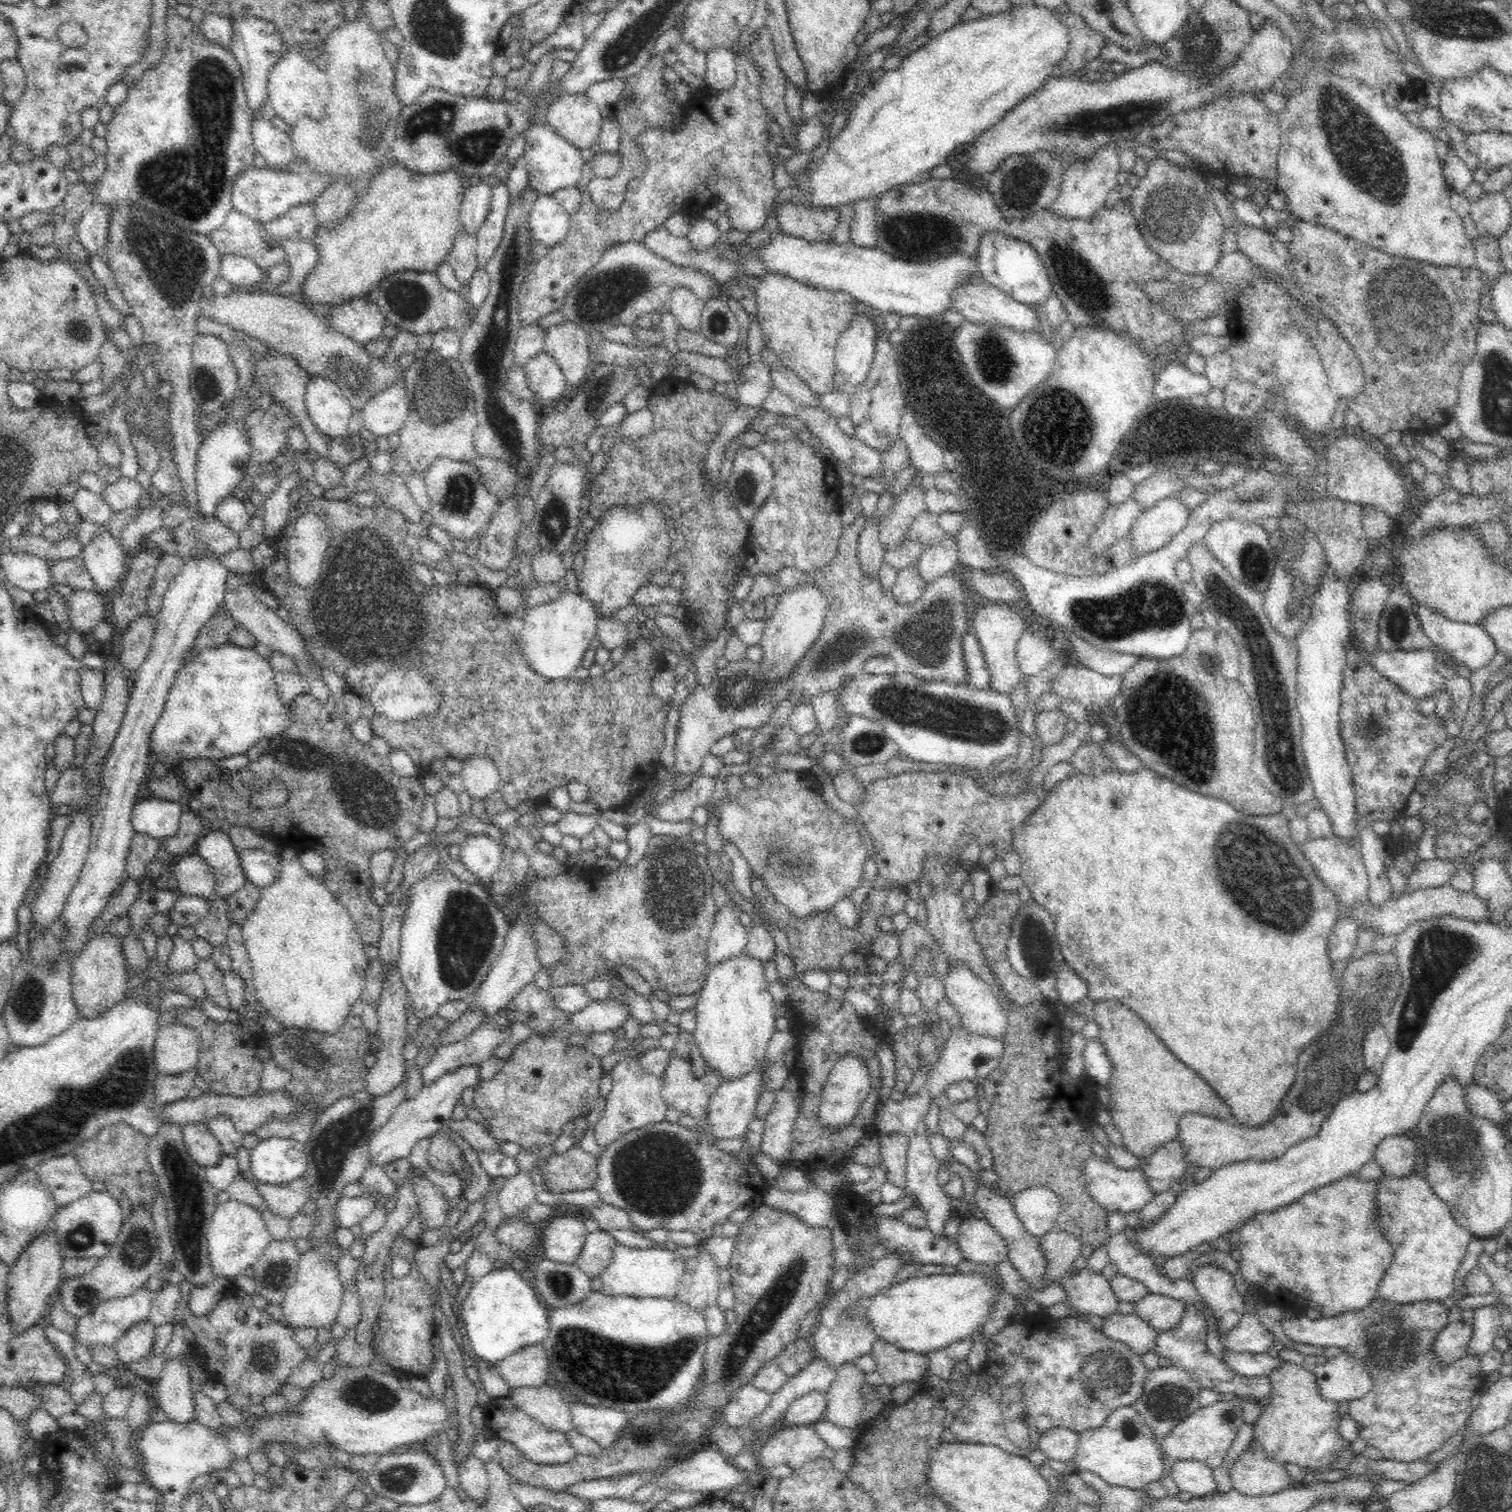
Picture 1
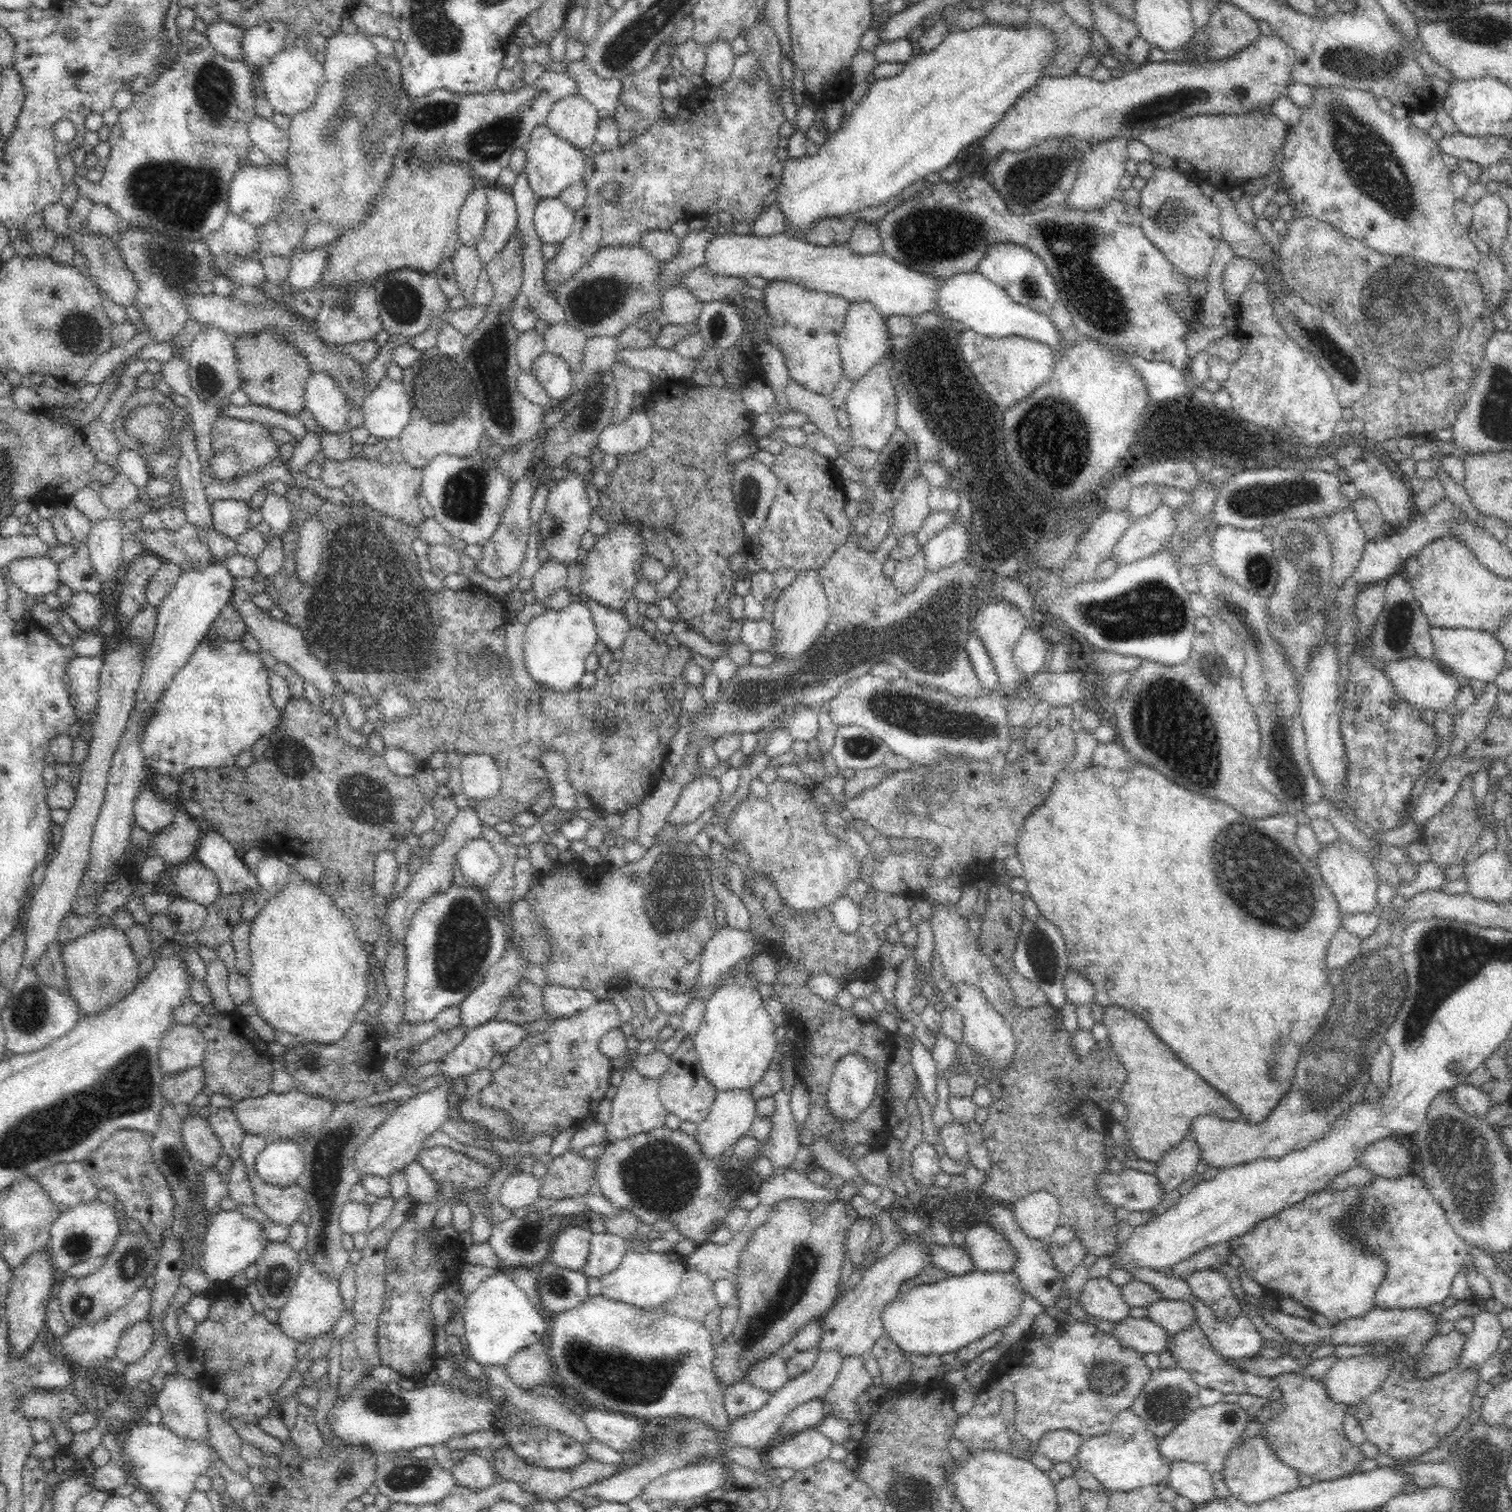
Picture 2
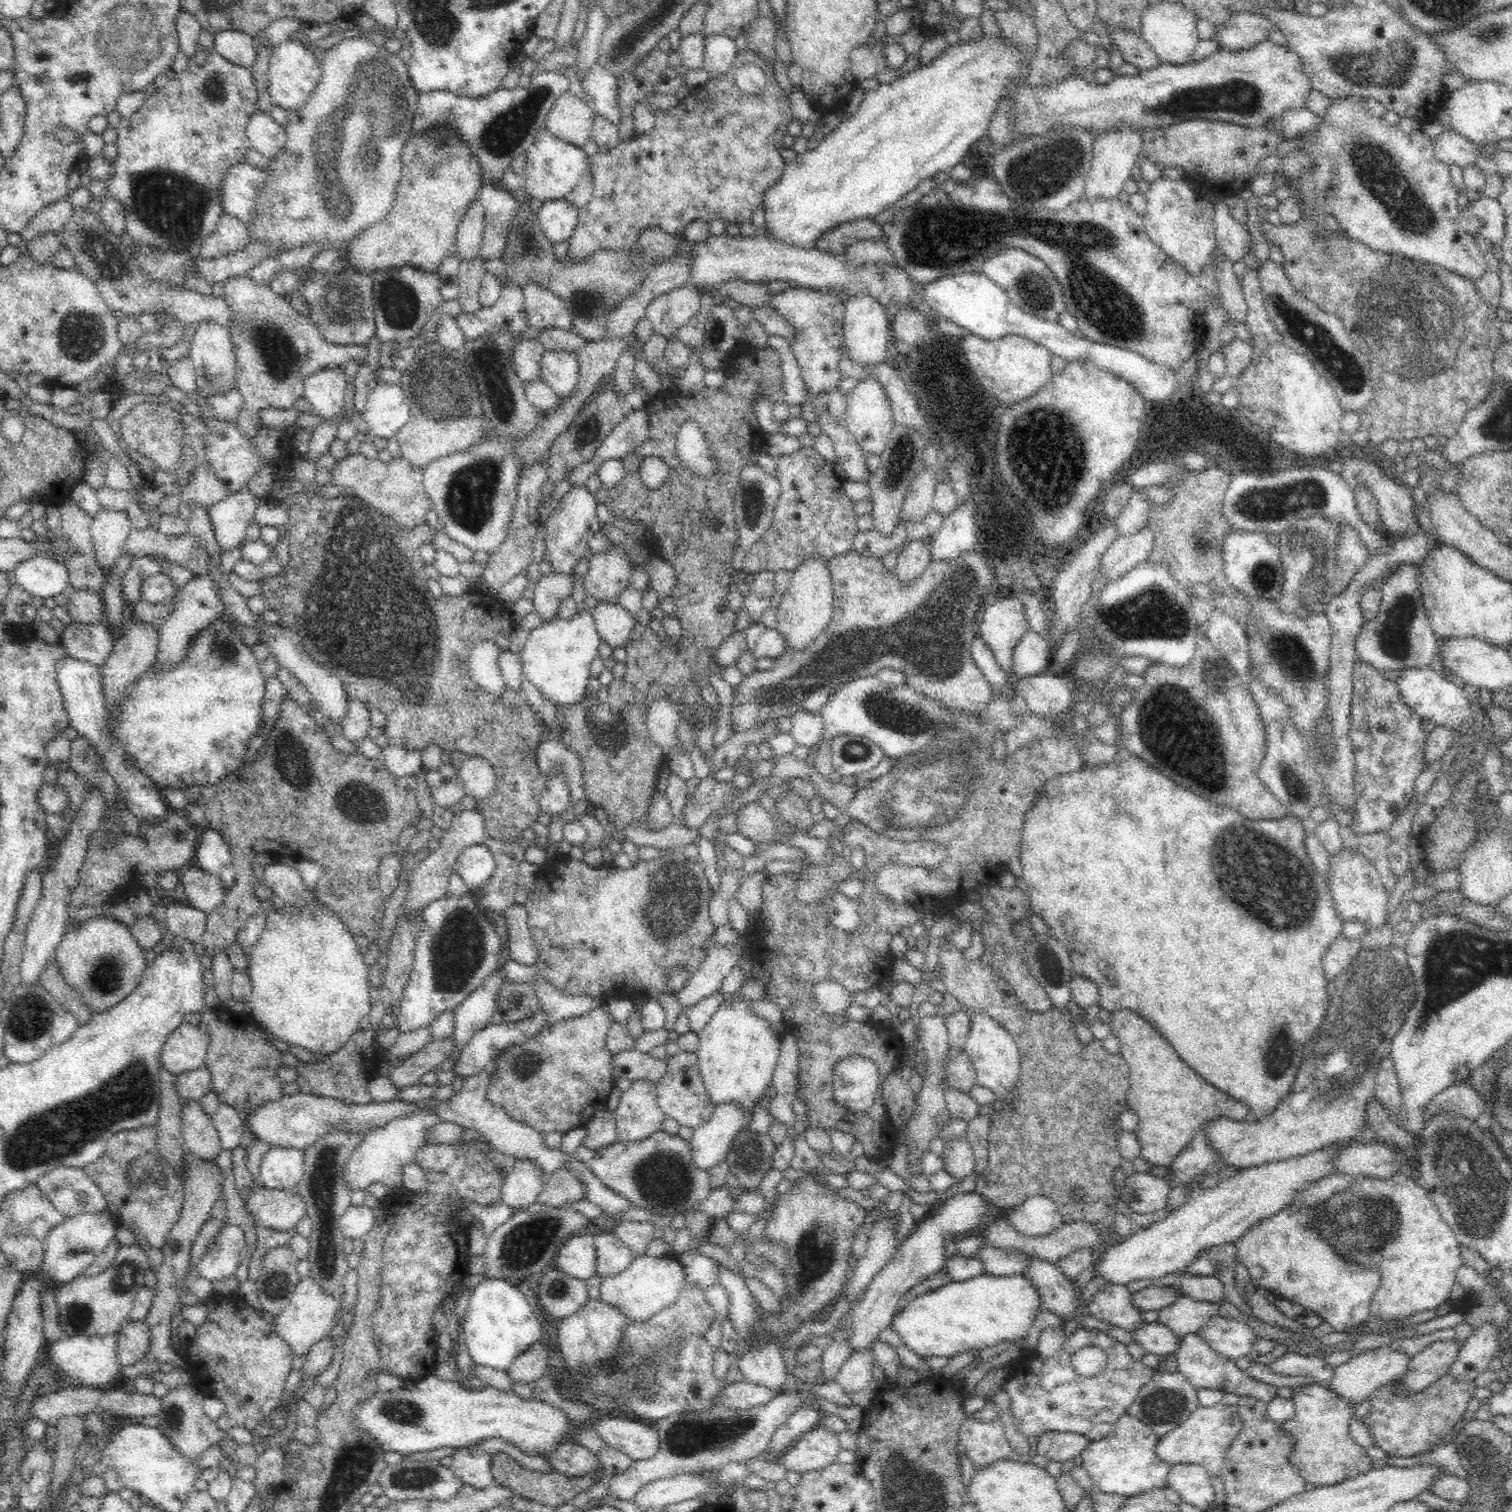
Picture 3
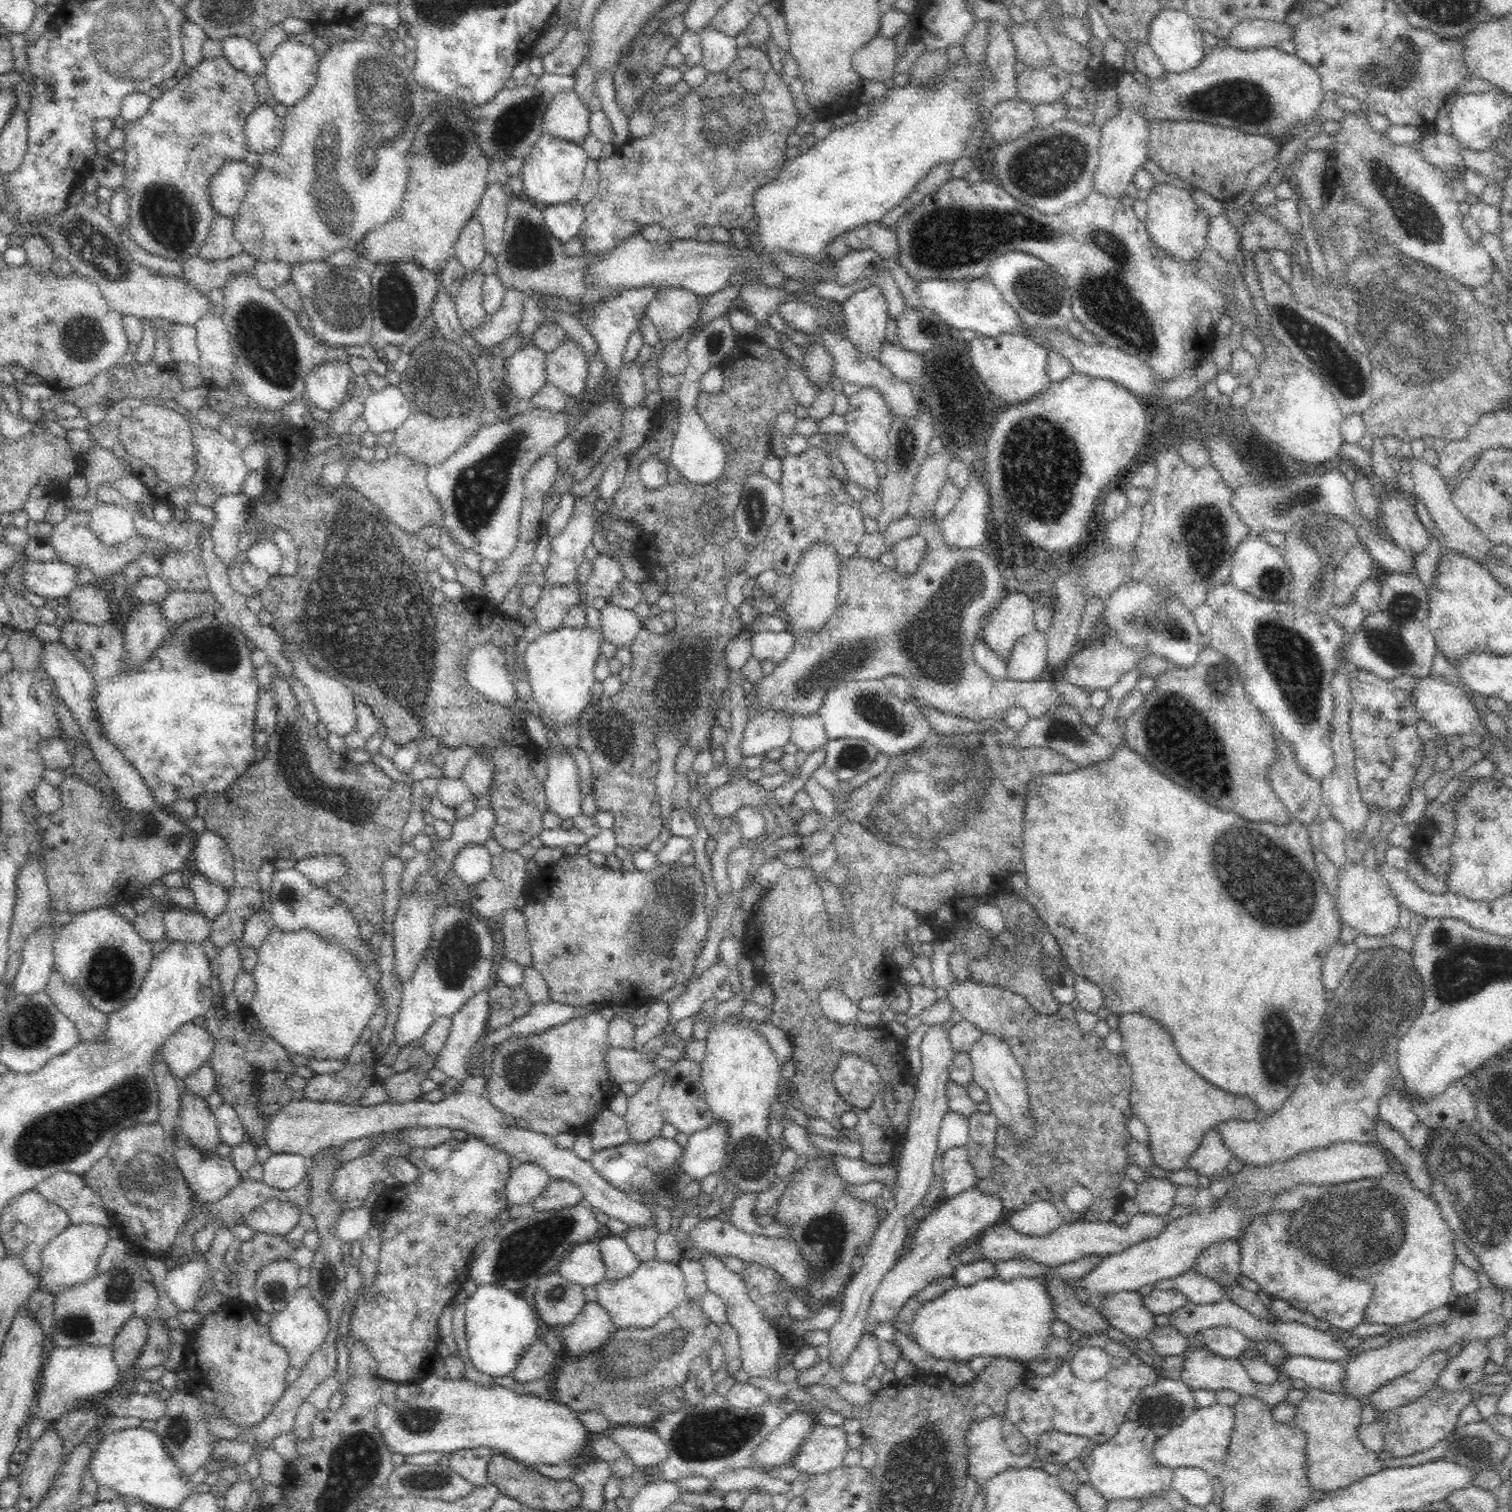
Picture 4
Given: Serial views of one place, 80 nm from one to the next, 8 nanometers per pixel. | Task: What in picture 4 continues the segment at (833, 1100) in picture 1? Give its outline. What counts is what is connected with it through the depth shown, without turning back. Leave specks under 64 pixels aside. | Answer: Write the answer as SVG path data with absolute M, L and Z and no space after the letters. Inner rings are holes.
M843 1055L833 1073L833 1086L840 1099L866 1111L879 1094L877 1067L862 1056Z

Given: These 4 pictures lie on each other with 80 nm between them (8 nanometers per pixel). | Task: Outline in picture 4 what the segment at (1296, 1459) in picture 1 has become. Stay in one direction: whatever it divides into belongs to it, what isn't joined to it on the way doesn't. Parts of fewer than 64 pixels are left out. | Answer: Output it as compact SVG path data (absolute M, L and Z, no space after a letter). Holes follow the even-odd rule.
M1309 1389L1303 1402L1297 1404L1295 1427L1308 1435L1306 1452L1308 1476L1314 1491L1335 1493L1359 1480L1384 1470L1384 1462L1370 1451L1358 1437L1362 1423L1361 1398L1342 1393Z

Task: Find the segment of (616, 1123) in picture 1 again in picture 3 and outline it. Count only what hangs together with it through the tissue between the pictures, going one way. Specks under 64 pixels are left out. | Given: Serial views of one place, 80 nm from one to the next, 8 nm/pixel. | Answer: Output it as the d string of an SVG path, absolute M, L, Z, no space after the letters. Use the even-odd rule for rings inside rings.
M652 1081L634 1082L630 1091L621 1093L618 1110L614 1113L618 1121L618 1136L620 1142L636 1142L660 1132L665 1120L664 1114L657 1106L656 1083Z

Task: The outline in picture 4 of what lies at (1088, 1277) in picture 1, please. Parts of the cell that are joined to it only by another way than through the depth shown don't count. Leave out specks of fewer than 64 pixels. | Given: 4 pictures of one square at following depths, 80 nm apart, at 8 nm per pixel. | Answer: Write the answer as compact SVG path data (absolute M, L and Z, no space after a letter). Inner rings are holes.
M1119 1292L1107 1296L1102 1301L1101 1315L1110 1322L1110 1325L1130 1338L1146 1340L1152 1331L1158 1330L1155 1316L1144 1306L1143 1297L1138 1292Z

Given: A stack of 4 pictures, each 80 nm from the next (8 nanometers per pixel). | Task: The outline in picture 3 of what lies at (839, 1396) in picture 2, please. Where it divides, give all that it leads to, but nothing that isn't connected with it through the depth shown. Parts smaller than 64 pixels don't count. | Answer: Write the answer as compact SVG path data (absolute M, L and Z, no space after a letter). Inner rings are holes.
M868 1344L866 1348L860 1348L860 1350L854 1351L848 1360L842 1365L842 1368L835 1374L835 1381L843 1387L845 1393L854 1392L855 1390L868 1389L869 1382L873 1380L872 1369L876 1364L875 1354L871 1344Z

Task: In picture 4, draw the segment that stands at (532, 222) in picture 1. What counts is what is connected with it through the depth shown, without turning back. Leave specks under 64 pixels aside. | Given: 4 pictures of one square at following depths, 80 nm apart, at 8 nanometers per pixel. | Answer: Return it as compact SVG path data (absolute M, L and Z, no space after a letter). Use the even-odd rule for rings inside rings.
M576 202L542 207L546 228L560 242L579 237L580 230L586 224L584 204Z

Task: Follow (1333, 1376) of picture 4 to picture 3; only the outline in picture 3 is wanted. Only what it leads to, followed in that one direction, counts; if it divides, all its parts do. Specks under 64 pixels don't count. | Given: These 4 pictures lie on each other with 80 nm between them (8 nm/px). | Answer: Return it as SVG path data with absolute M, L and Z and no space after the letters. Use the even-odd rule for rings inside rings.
M1280 1351L1273 1359L1266 1359L1269 1367L1284 1376L1312 1377L1312 1383L1329 1388L1335 1368L1328 1368L1324 1357Z

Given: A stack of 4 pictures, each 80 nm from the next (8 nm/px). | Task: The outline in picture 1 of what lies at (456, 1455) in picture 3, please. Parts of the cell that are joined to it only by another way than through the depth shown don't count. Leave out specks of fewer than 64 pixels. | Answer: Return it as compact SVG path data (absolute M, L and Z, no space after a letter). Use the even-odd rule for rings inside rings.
M474 1456L458 1463L458 1484L472 1498L481 1498L487 1492L489 1485L488 1471L485 1461Z

